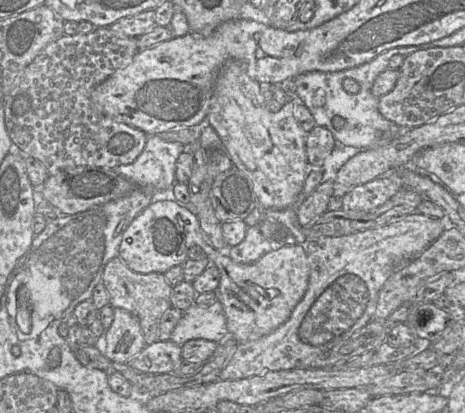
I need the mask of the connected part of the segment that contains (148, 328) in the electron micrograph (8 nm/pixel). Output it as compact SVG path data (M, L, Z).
M116 256L106 264L102 275L102 283L108 292L109 304L113 308L125 309L138 317L146 345L157 342L161 319L165 312L171 308L172 287L166 281L164 274L134 272Z

